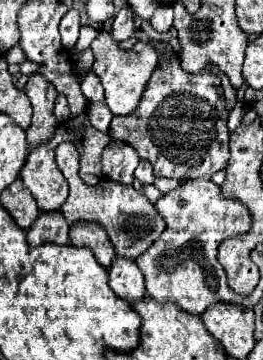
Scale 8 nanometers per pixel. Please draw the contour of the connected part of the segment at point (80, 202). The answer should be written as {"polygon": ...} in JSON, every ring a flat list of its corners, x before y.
{"polygon":[[71,141,61,143,55,149,55,155,57,155,57,165,69,183,69,197,61,207,61,213,69,225,77,221,101,223,115,247,115,253,127,259,139,257,163,233,163,227,165,227,163,217,159,215,155,205,143,193,139,193,133,185,123,185,117,181,109,181,109,179,103,179,97,187,85,185,79,179,79,151]]}

